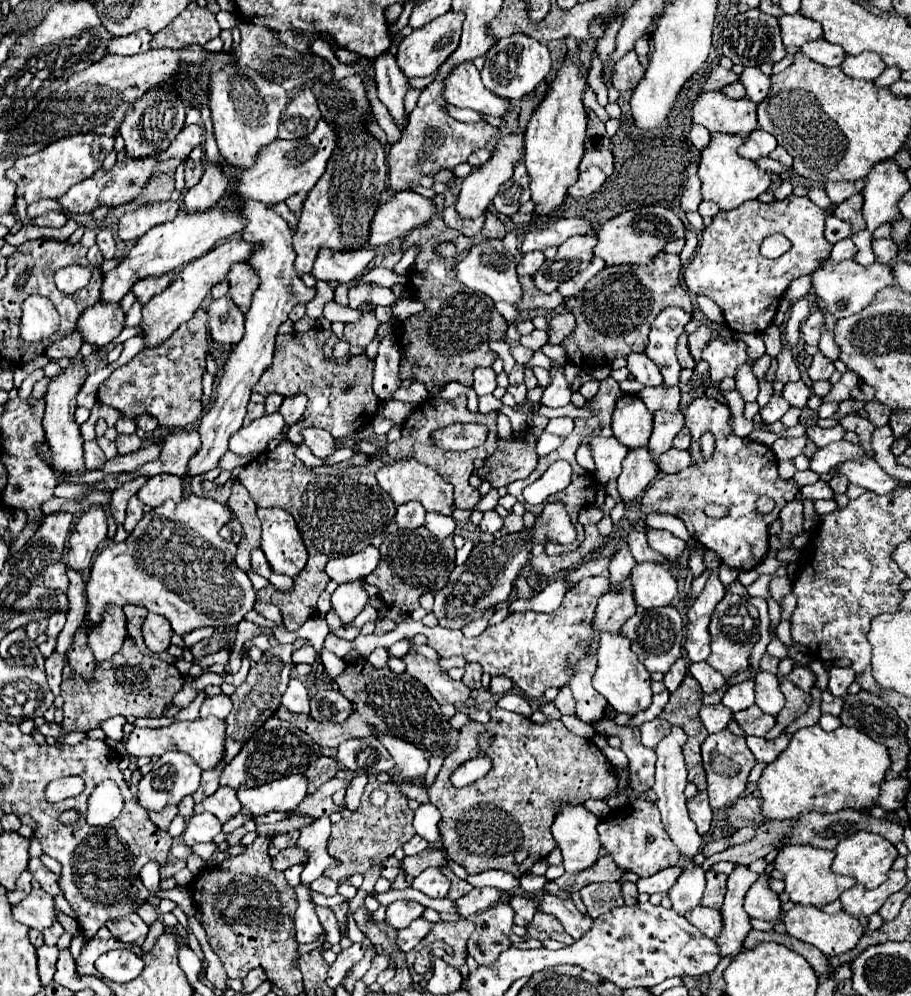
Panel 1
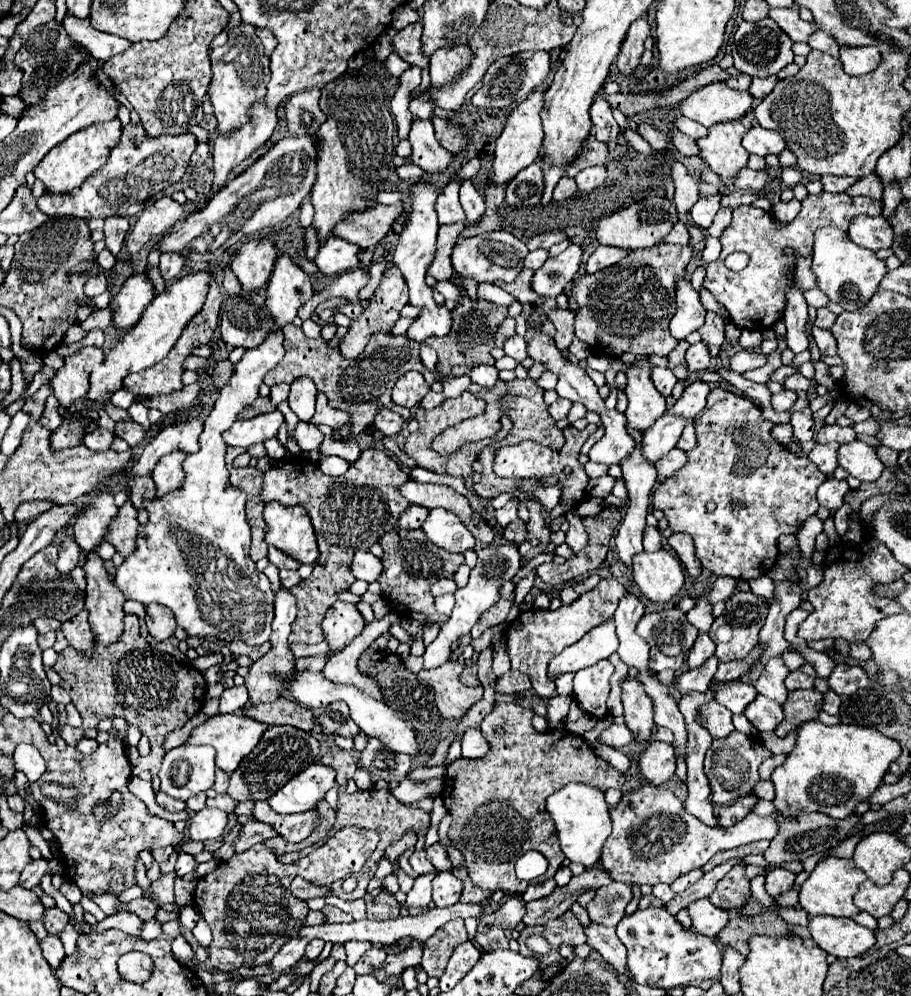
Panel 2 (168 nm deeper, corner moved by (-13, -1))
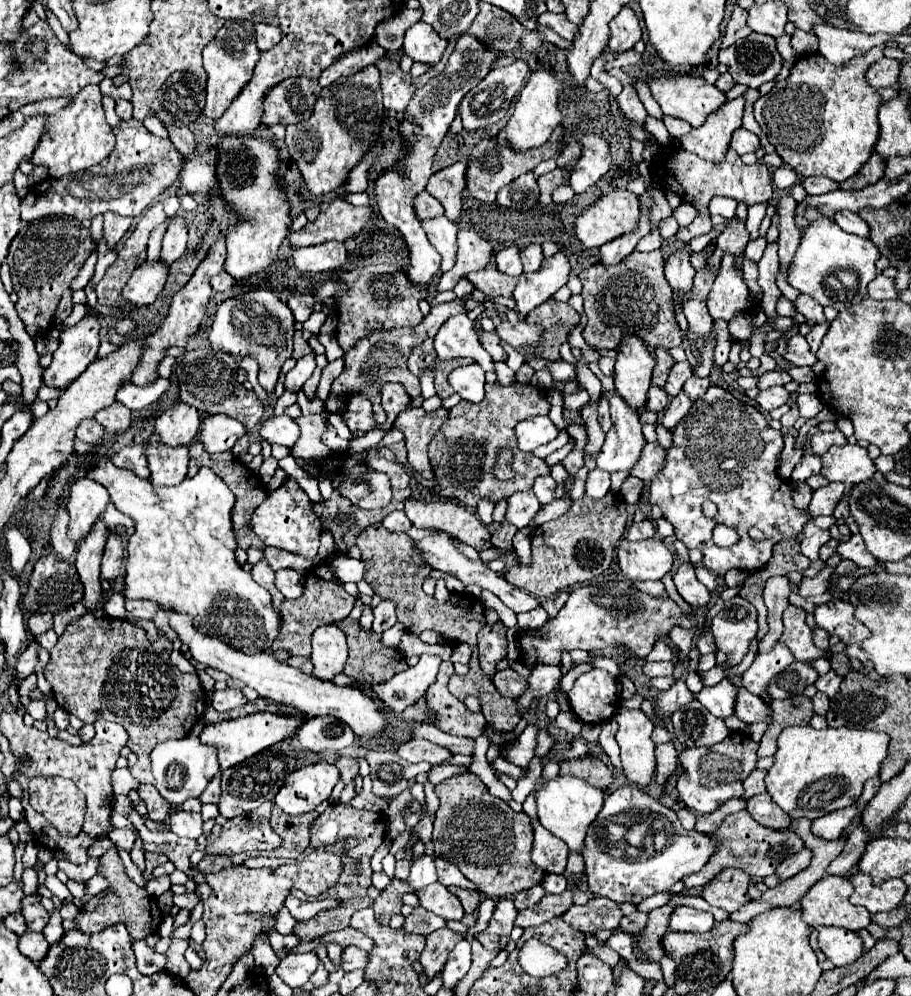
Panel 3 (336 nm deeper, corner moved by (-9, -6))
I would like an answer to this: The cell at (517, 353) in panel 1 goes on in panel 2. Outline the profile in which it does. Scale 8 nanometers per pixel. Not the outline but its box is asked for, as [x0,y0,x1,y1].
[504,335,528,361]

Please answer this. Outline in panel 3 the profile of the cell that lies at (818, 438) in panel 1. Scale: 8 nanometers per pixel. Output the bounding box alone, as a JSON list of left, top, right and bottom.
[810,430,846,454]

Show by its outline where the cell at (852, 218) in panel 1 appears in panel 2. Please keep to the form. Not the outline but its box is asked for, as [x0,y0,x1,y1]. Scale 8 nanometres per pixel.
[846,173,884,201]

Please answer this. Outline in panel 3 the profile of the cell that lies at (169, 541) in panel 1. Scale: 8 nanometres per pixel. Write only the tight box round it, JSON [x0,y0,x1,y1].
[86,460,282,654]

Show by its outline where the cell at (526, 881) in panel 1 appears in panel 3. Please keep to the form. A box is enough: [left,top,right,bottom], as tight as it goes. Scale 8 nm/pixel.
[514,886,546,910]

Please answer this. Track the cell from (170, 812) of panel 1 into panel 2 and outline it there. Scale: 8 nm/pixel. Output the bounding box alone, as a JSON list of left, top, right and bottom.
[156,791,186,813]

